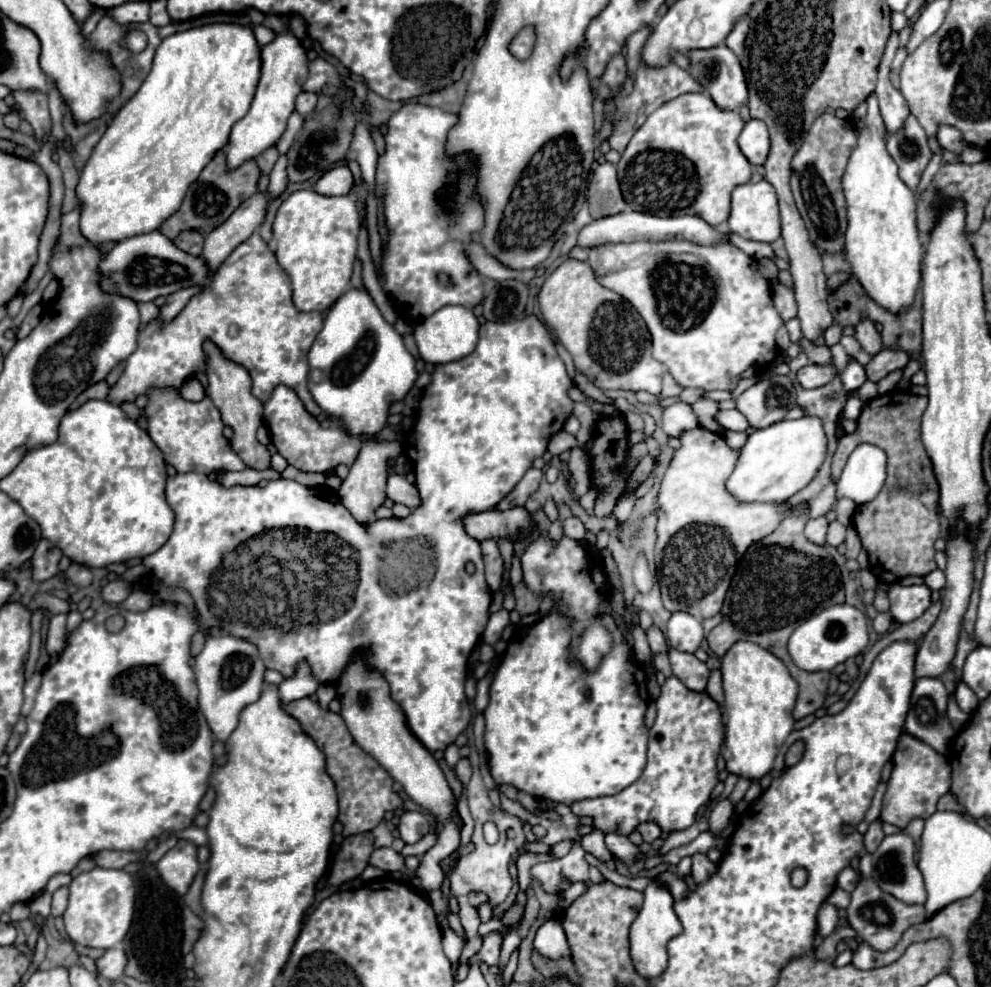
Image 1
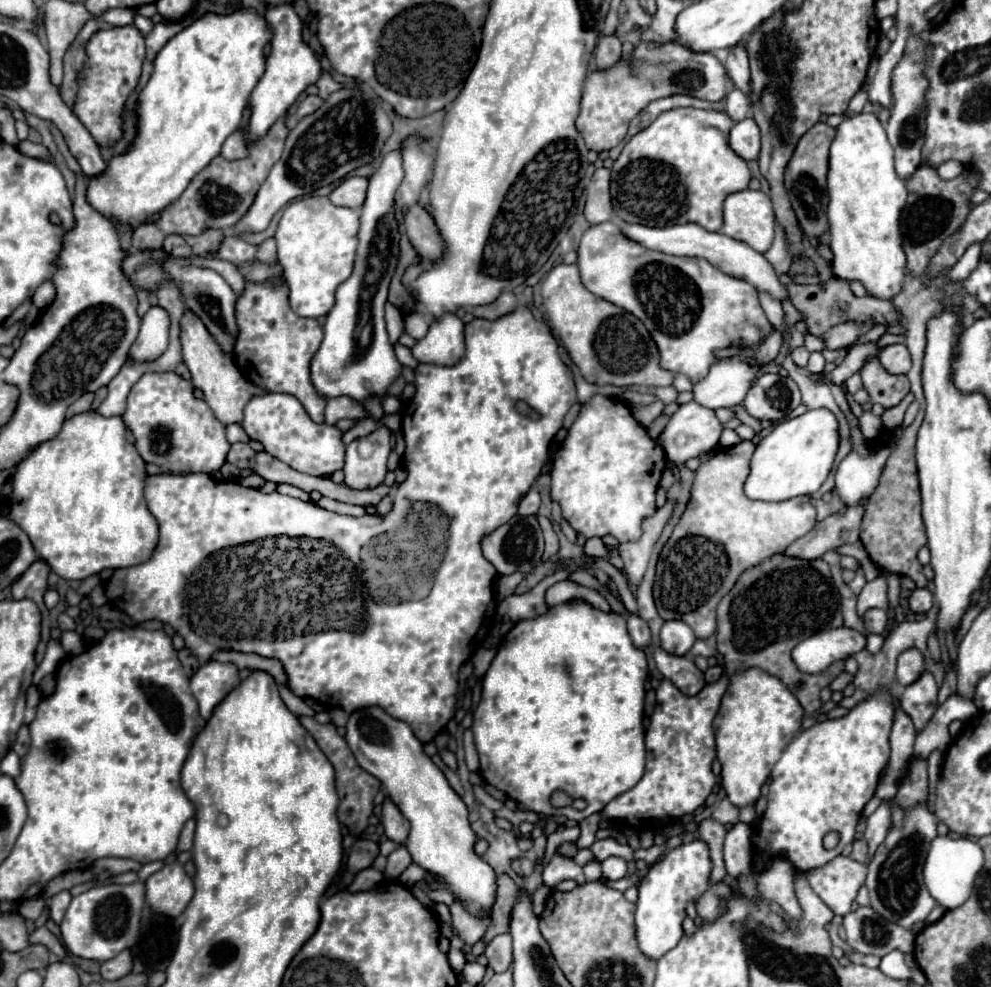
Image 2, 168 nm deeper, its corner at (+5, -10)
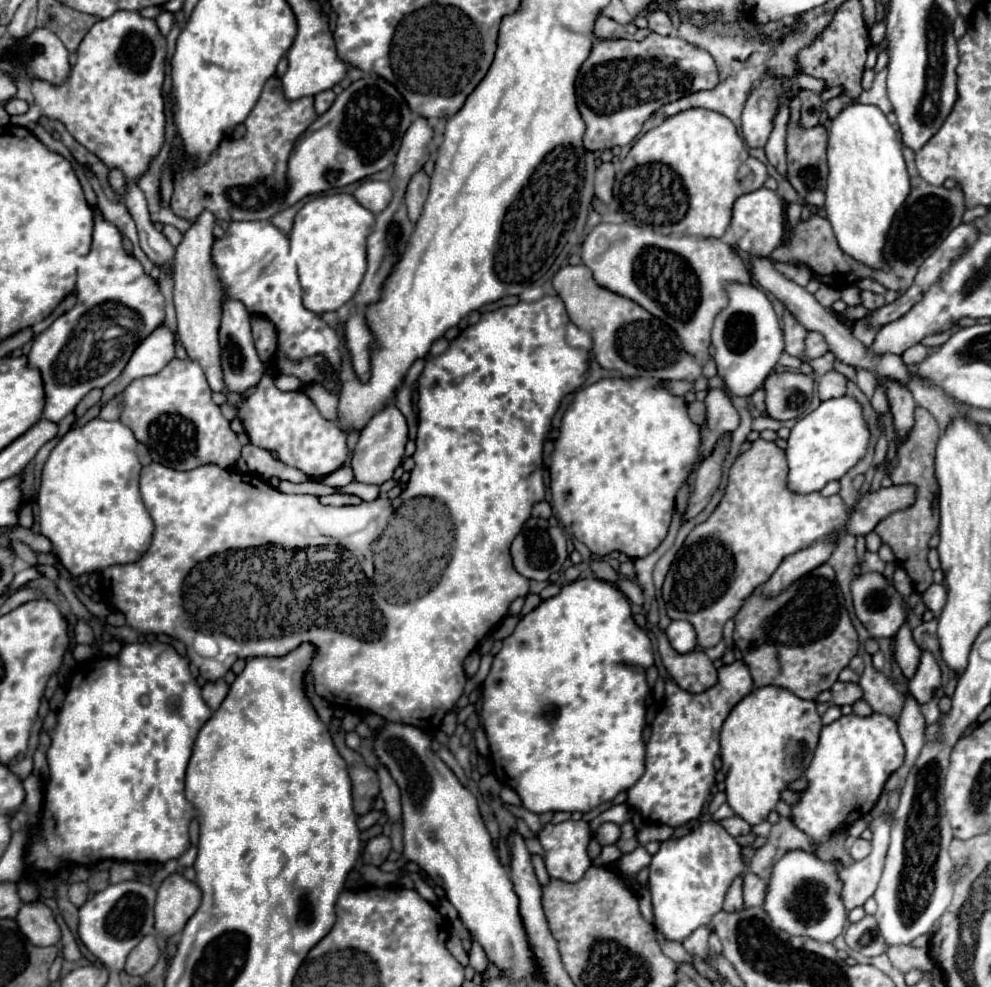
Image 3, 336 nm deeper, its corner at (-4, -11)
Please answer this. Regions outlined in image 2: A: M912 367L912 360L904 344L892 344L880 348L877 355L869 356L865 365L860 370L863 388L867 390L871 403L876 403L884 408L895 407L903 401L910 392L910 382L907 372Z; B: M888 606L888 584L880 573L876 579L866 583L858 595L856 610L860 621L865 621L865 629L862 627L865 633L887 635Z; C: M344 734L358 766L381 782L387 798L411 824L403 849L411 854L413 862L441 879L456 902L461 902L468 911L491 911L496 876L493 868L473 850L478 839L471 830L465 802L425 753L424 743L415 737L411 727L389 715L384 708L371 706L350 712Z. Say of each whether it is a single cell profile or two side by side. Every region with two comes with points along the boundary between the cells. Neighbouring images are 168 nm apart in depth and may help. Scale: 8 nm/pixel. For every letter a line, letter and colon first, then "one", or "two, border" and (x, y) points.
A: two, border (877, 355), (880, 364), (891, 374), (906, 374)
B: two, border (886, 612), (880, 607), (874, 607), (869, 608), (861, 617)
C: one

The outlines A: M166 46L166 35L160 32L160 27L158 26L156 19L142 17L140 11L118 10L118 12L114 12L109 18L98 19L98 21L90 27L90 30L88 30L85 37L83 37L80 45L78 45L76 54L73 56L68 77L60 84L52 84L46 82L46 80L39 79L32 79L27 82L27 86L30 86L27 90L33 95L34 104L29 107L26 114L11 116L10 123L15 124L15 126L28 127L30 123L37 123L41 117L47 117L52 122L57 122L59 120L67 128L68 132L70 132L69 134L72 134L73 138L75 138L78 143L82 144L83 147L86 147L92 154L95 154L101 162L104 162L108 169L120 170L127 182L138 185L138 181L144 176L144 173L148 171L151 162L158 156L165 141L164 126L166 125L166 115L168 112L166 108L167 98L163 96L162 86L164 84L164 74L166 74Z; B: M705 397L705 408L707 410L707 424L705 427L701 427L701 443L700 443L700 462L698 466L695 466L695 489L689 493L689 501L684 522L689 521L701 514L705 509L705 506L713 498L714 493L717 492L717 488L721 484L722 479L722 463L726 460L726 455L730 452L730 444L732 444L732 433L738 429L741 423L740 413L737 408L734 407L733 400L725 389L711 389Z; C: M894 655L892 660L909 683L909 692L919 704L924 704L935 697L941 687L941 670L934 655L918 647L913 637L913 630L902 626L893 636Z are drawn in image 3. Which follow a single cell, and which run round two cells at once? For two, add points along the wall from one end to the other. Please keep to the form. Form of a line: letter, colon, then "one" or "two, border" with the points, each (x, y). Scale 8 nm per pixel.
A: one
B: two, border (731, 433), (726, 431), (715, 442), (710, 451), (700, 458)
C: two, border (922, 649), (917, 668), (913, 676), (908, 680)

